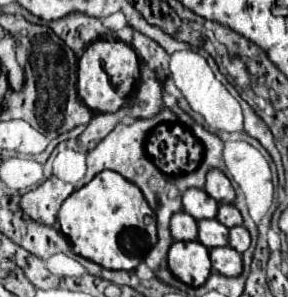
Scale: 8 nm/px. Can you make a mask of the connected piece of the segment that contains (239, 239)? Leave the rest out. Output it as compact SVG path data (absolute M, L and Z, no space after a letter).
M238 225L230 229L230 247L234 247L238 253L244 253L250 247L250 233L246 227Z

